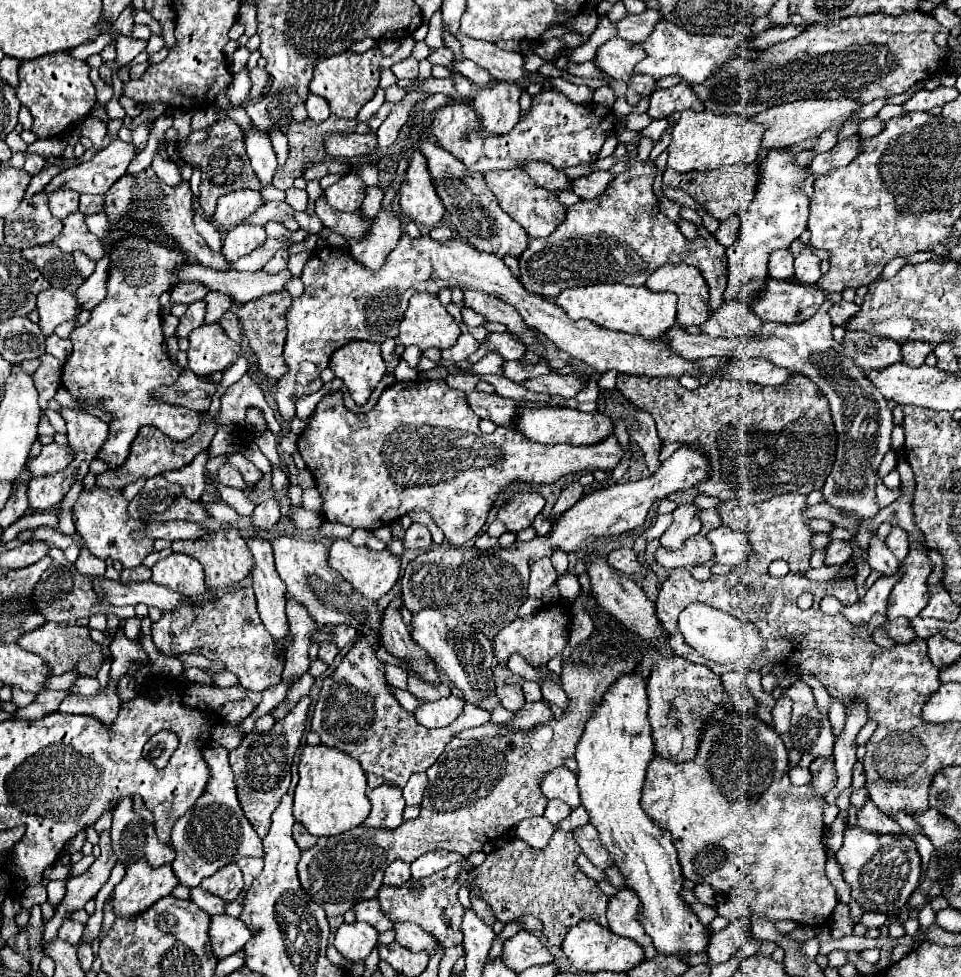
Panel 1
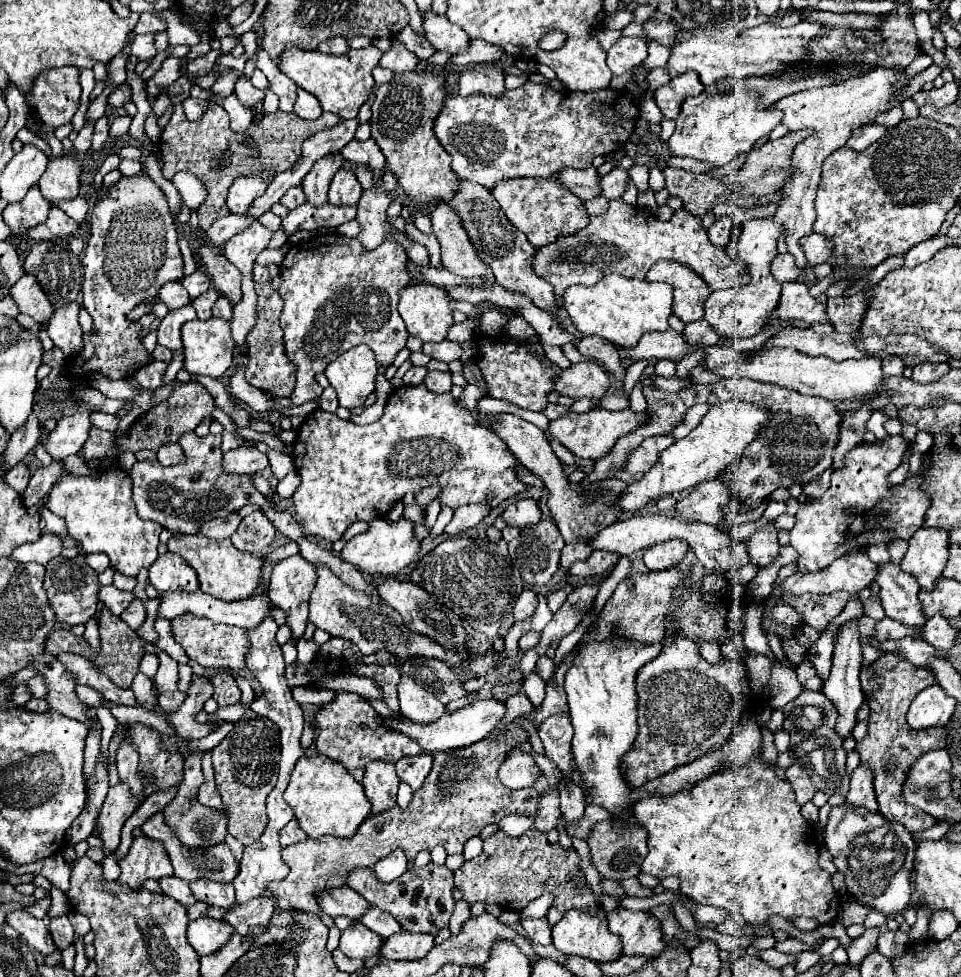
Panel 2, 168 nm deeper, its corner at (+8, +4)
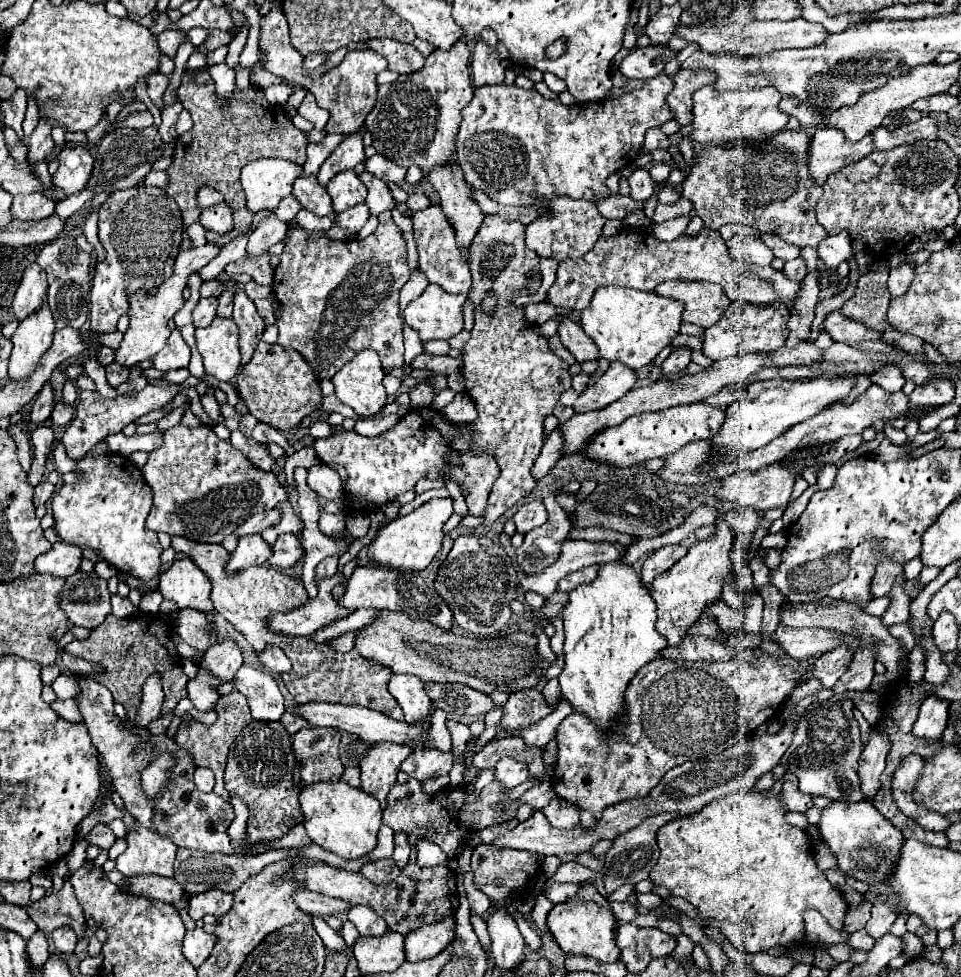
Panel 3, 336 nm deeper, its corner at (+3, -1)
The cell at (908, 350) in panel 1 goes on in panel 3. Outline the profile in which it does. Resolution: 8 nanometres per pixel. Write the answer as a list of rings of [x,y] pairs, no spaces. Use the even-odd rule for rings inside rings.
[[[896,365],[882,367],[882,371],[874,373],[872,379],[874,379],[876,385],[880,385],[886,391],[898,391],[904,385],[904,375],[902,375],[902,371],[898,371]]]

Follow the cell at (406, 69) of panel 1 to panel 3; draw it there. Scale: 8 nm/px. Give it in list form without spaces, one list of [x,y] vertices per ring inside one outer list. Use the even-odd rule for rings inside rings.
[[[372,39],[366,41],[368,47],[388,59],[388,69],[396,73],[414,73],[424,65],[424,55],[412,45],[394,39]]]

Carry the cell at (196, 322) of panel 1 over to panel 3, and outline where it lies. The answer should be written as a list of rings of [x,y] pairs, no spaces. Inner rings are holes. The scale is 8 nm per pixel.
[[[174,329],[170,333],[164,349],[154,355],[154,367],[160,371],[168,371],[168,369],[188,367],[188,363],[190,363],[190,347],[182,339],[180,329]]]

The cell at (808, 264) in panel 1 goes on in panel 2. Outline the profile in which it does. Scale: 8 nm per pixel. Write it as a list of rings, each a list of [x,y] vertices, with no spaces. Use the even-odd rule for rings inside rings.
[[[817,232],[801,238],[801,246],[803,246],[811,266],[823,264],[833,256],[833,242],[829,238],[825,238],[823,234],[817,234]]]

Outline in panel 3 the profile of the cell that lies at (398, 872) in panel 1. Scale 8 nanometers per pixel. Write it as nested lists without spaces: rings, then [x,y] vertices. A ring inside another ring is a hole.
[[[394,833],[394,843],[396,843],[396,847],[394,847],[392,859],[396,861],[398,869],[404,869],[408,865],[408,857],[410,857],[410,847],[406,843],[406,835],[404,833]]]

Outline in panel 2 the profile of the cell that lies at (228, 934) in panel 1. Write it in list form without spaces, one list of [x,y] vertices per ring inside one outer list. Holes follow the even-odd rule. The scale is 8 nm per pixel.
[[[197,918],[191,920],[187,926],[187,940],[199,956],[217,952],[233,934],[233,926],[225,924],[223,920],[213,918]]]

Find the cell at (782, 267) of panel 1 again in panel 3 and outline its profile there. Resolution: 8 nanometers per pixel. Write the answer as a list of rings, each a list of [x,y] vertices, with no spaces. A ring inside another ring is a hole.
[[[792,259],[792,261],[786,261],[784,263],[784,275],[788,279],[794,279],[794,281],[802,281],[806,277],[806,265],[802,263],[802,259]]]

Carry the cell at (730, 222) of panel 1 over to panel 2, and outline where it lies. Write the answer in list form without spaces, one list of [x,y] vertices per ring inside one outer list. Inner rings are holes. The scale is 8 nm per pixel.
[[[729,216],[717,218],[717,222],[707,232],[709,232],[709,240],[715,246],[721,246],[721,248],[729,248],[733,238],[737,238],[737,230],[735,230],[735,226],[733,226]]]

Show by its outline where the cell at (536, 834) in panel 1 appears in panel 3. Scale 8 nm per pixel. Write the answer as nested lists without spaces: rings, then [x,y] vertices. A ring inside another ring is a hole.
[[[554,797],[544,809],[542,809],[544,817],[548,819],[548,823],[552,827],[562,827],[562,829],[568,829],[568,827],[574,827],[578,821],[580,821],[580,809],[572,803],[568,803],[566,799],[562,797]]]

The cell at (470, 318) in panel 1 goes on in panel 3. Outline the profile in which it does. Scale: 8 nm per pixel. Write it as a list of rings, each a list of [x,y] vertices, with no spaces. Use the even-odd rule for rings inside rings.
[[[430,341],[430,343],[424,343],[424,351],[430,355],[448,355],[450,345],[448,341]]]

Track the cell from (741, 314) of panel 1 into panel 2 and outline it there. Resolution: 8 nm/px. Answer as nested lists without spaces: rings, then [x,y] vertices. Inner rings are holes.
[[[697,320],[693,324],[685,324],[681,334],[693,346],[715,346],[717,340],[719,340],[719,336],[713,334],[713,330],[709,328],[709,324],[705,320]]]

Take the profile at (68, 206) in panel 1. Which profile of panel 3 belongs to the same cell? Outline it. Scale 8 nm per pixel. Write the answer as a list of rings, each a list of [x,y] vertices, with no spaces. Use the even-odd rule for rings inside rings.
[[[64,147],[58,155],[58,161],[60,161],[60,167],[52,175],[54,187],[64,191],[66,197],[80,193],[86,187],[92,175],[92,167],[94,167],[94,159],[88,153],[88,149]]]

